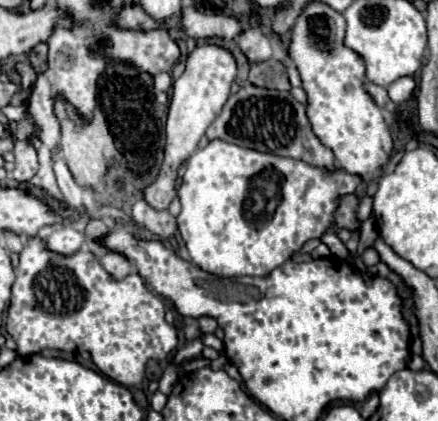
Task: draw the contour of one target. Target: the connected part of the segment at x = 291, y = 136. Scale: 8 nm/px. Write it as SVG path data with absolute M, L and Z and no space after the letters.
M250 82L244 84L240 92L228 98L222 112L208 126L206 138L208 142L218 138L242 148L296 158L328 170L334 168L334 154L328 148L324 148L320 140L314 136L310 122L306 118L306 108L300 102L296 102L290 92L254 88Z

